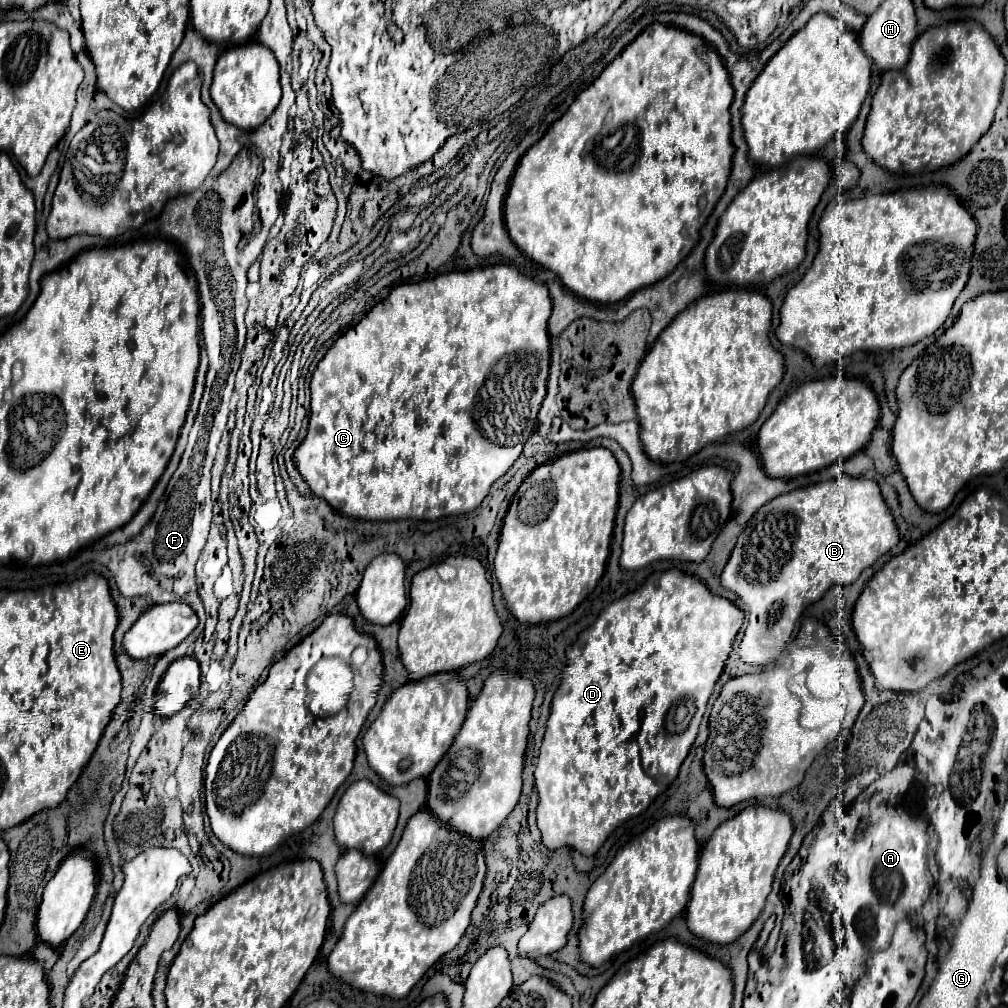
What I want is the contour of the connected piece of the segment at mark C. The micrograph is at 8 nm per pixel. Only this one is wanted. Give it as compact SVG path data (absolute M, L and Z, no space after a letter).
M494 264L466 272L450 272L424 282L398 284L386 300L376 304L356 326L346 330L318 362L310 392L310 424L304 440L294 450L292 458L296 470L308 488L324 498L334 510L362 520L438 520L450 514L466 514L480 506L490 486L506 474L506 470L520 456L526 440L536 430L536 414L546 396L546 378L550 368L550 338L546 330L552 300L548 286L524 276L514 264Z

